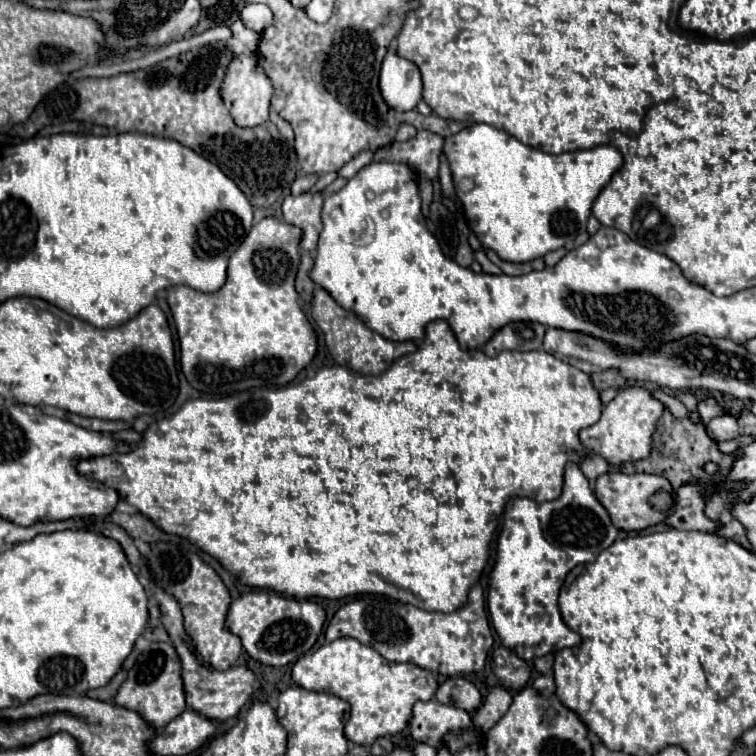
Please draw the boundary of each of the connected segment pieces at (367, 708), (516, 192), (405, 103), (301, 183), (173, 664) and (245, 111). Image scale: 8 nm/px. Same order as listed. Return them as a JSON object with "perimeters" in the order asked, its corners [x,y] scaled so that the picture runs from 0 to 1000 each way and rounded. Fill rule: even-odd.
{"perimeters":[[[[447,844],[399,868],[386,884],[386,899],[405,913],[434,915],[458,926],[463,931],[463,952],[455,971],[479,987],[489,987],[503,974],[532,968],[545,950],[545,931],[550,926],[571,926],[579,910],[571,889],[550,878],[513,876],[492,854],[481,854],[468,844]]],[[[627,164],[593,180],[587,188],[587,204],[595,214],[603,257],[614,272],[624,304],[640,328],[656,331],[656,336],[672,347],[701,347],[722,333],[751,325],[767,307],[775,304],[788,259],[825,217],[817,196],[804,190],[735,206],[696,193],[648,164]]],[[[516,66],[503,93],[503,122],[521,146],[548,146],[558,130],[556,93],[542,79],[526,74],[524,66]]],[[[410,230],[410,233],[394,233],[389,241],[386,241],[386,257],[399,257],[399,254],[407,254],[413,246],[418,243],[418,233]]],[[[201,849],[172,884],[169,897],[159,907],[151,929],[156,934],[180,939],[204,963],[217,963],[233,947],[238,947],[246,939],[246,915],[241,902],[241,878],[233,857],[225,849]]],[[[312,71],[307,74],[296,106],[294,106],[294,116],[291,116],[291,127],[299,138],[299,143],[304,146],[310,161],[320,169],[336,169],[347,161],[354,159],[354,148],[357,148],[357,130],[360,130],[360,108],[354,106],[349,90],[344,90],[341,79],[333,71]]]]}

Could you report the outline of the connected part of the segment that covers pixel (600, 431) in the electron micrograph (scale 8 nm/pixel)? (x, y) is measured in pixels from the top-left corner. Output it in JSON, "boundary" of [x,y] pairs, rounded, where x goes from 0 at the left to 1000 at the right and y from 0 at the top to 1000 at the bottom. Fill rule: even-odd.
{"boundary":[[[849,511],[823,513],[817,516],[815,526],[796,542],[796,553],[786,563],[767,571],[767,582],[778,595],[796,601],[804,611],[815,616],[849,608],[862,595],[862,571],[868,569],[868,561],[878,542],[881,537],[870,526],[865,526],[860,516]]]}

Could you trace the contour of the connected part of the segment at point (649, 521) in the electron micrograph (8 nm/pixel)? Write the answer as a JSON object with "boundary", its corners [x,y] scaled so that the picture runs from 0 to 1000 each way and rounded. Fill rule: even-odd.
{"boundary":[[[823,624],[796,627],[788,635],[788,643],[786,643],[786,651],[788,651],[794,667],[804,675],[804,680],[810,685],[810,693],[815,698],[820,698],[820,701],[828,701],[828,704],[836,704],[836,701],[847,704],[847,701],[854,701],[854,698],[860,698],[865,693],[878,690],[882,680],[868,677],[860,669],[860,664],[857,664],[860,656],[868,648],[884,648],[884,651],[889,651],[889,643],[876,630],[862,630],[862,627],[823,627]]]}

